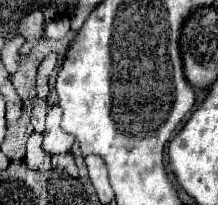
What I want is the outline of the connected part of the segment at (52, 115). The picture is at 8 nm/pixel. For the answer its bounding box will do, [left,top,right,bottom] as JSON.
[43,105,75,155]

